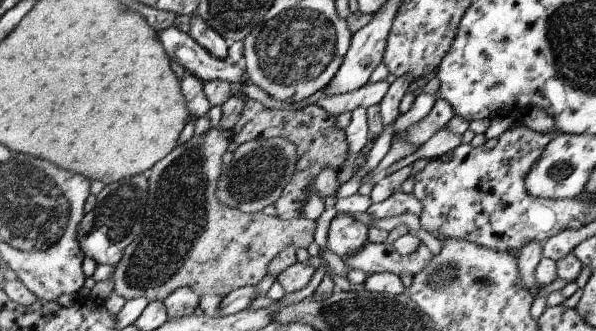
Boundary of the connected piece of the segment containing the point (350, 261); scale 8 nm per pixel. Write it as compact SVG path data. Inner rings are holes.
M367 241L357 252L342 260L349 270L359 269L368 275L382 272L395 274L409 273L414 277L434 255L422 241L409 254L400 254L391 243Z

